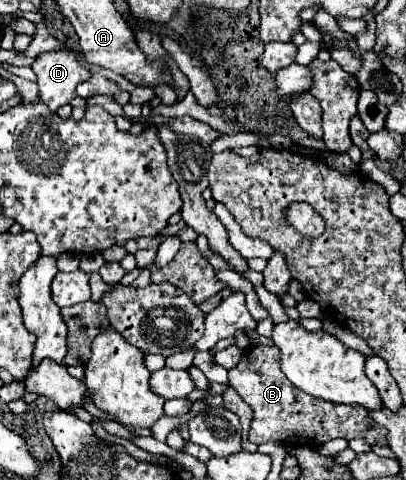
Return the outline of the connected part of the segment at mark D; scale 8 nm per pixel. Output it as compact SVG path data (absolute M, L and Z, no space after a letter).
M71 49L41 53L31 69L37 75L39 99L53 109L53 113L77 97L75 87L91 77L91 73L77 61L77 53Z

